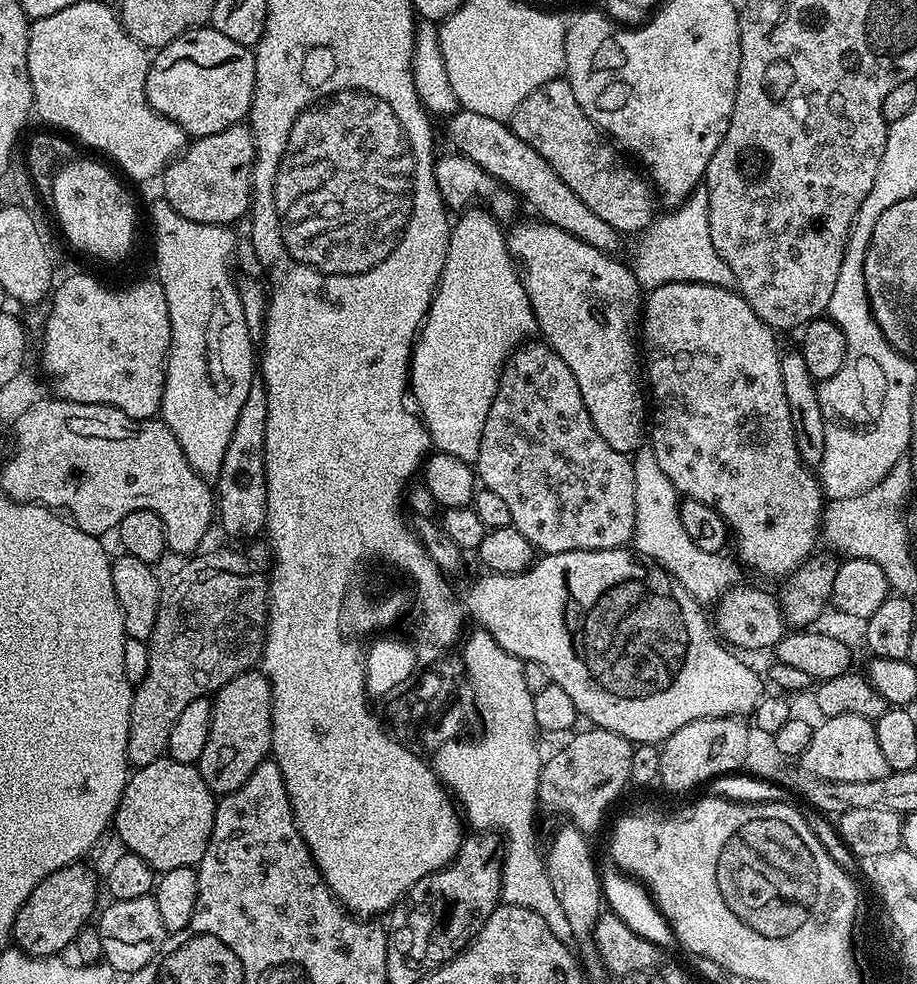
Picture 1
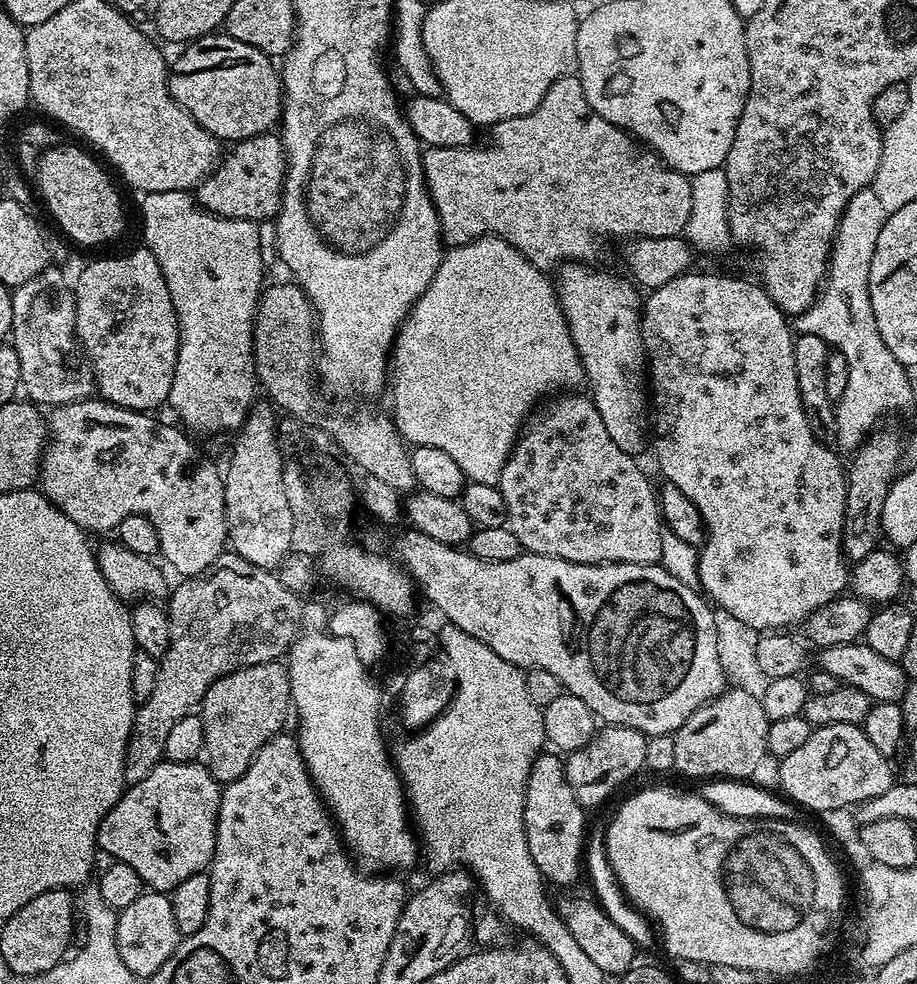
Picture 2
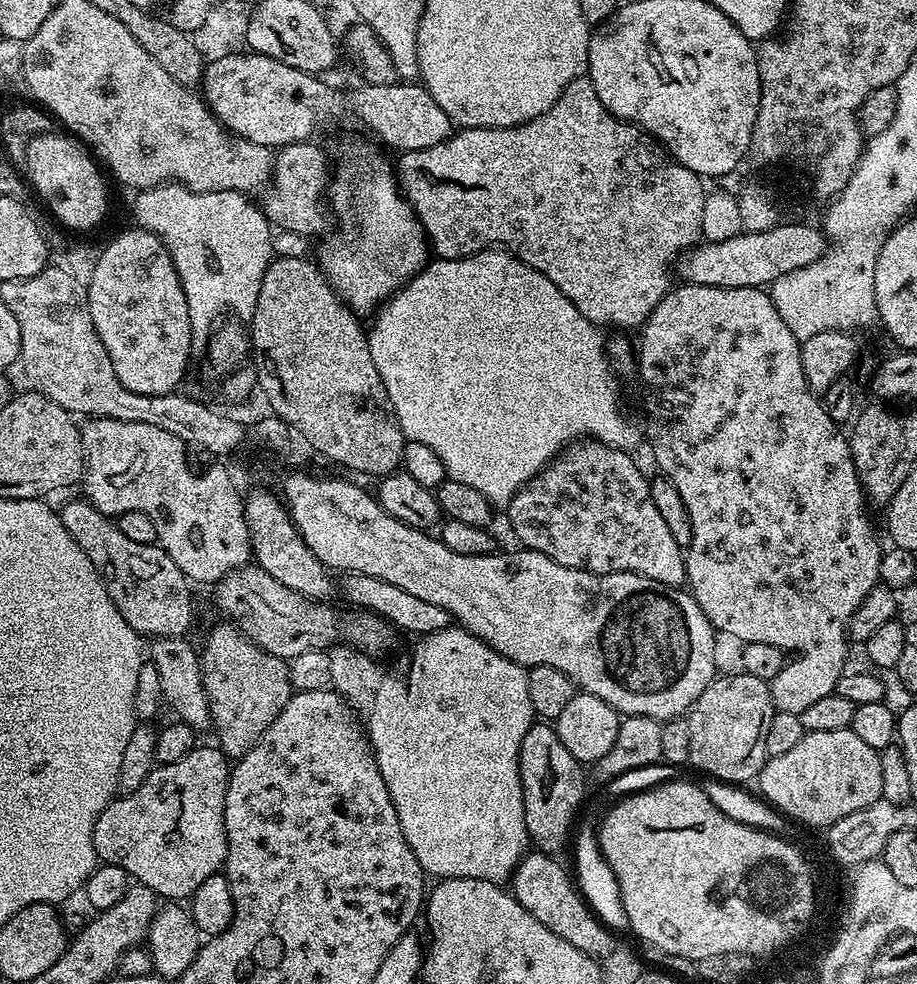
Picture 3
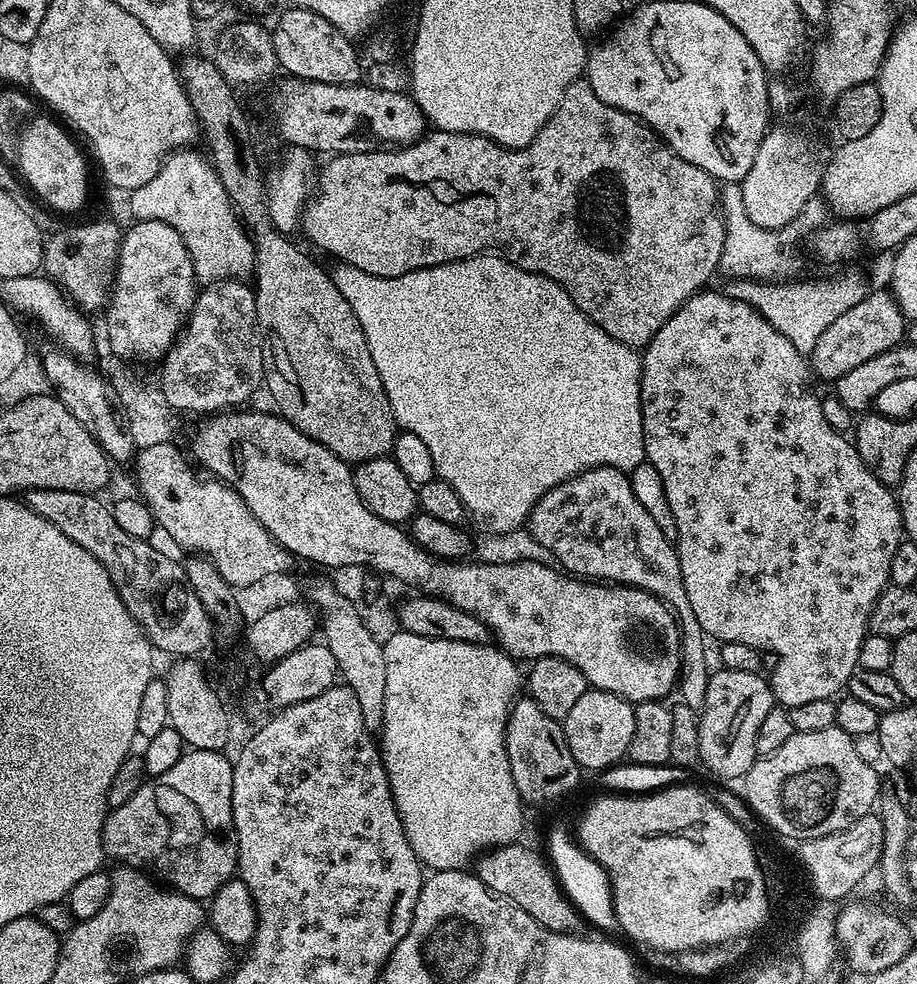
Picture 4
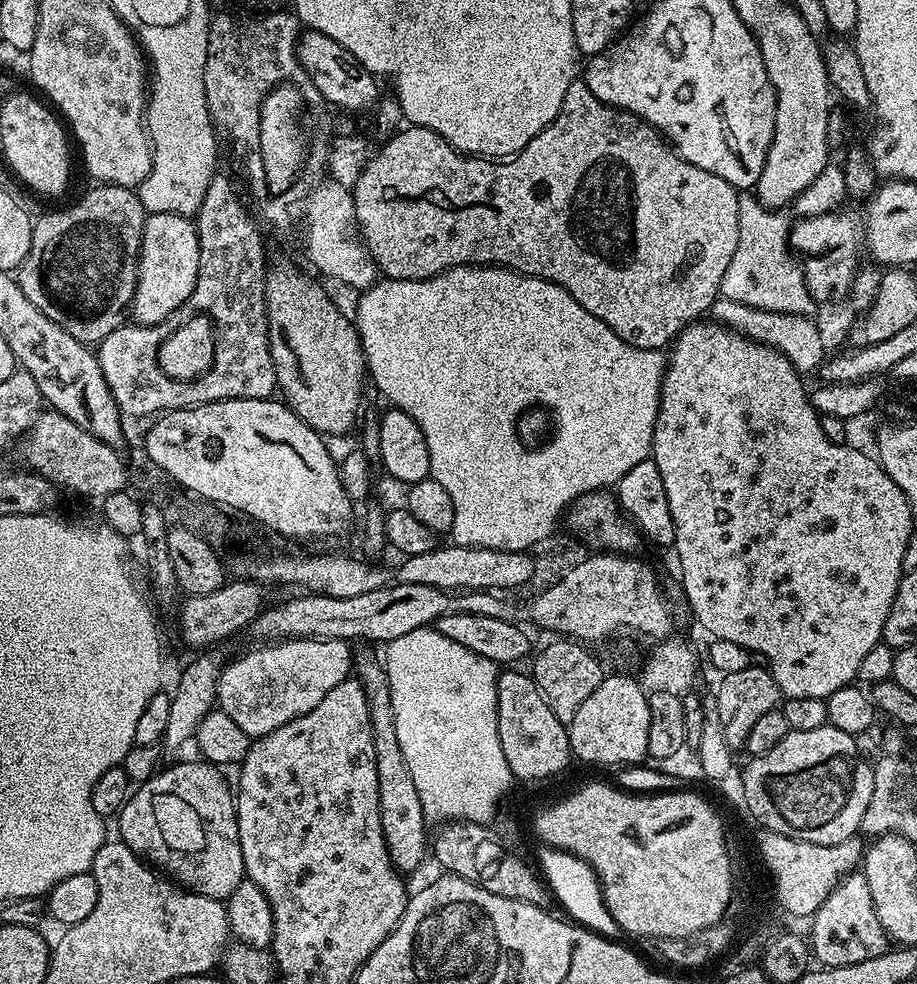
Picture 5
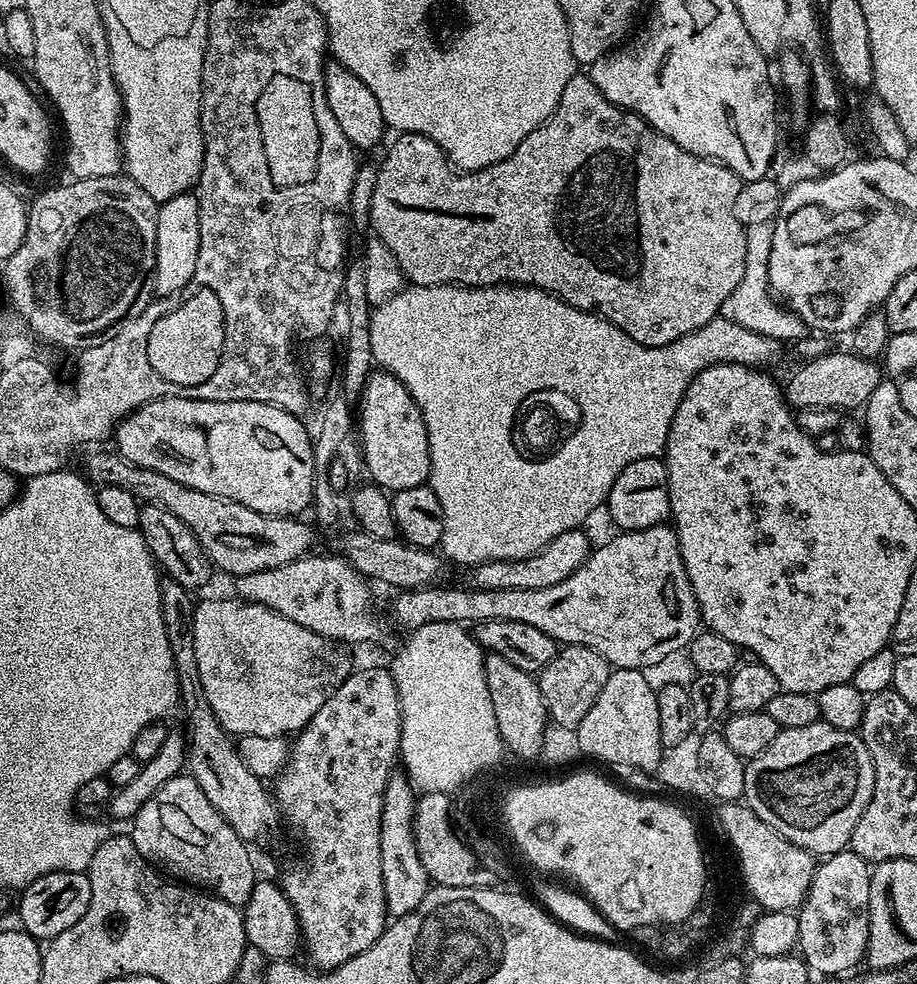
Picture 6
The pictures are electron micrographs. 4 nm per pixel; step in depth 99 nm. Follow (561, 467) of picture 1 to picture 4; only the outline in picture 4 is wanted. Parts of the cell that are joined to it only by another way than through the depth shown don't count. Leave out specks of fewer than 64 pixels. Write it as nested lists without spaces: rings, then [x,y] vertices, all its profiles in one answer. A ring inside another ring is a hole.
[[[587,468],[566,482],[554,486],[532,508],[528,516],[526,530],[542,544],[555,558],[565,573],[576,578],[587,578],[592,582],[611,582],[616,586],[641,588],[642,591],[657,596],[663,604],[667,604],[676,614],[680,626],[680,679],[678,681],[679,699],[686,706],[697,710],[706,702],[706,686],[710,675],[708,668],[708,652],[704,649],[706,634],[694,618],[694,610],[690,610],[690,598],[686,598],[686,586],[682,578],[682,566],[676,553],[673,541],[658,530],[658,522],[646,514],[642,502],[634,498],[632,481],[629,473],[622,468]]]

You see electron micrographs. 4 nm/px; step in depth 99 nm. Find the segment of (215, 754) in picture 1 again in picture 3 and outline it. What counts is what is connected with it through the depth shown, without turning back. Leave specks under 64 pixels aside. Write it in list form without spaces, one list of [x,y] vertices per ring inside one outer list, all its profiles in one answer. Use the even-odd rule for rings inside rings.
[[[223,623],[214,625],[204,640],[204,652],[202,648],[199,653],[200,673],[206,690],[208,709],[212,715],[211,727],[216,728],[215,743],[225,756],[239,758],[245,756],[256,745],[258,738],[266,734],[270,722],[274,722],[274,718],[282,714],[282,706],[290,702],[294,691],[293,669],[289,661],[262,650],[253,640],[249,640],[235,624]]]

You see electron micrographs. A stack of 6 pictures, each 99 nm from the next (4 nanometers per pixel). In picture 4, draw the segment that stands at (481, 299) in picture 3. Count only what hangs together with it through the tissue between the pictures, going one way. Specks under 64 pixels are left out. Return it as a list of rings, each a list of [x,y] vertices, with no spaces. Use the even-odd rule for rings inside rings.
[[[499,254],[467,256],[464,260],[455,260],[454,262],[446,262],[442,266],[414,270],[410,274],[402,274],[398,278],[378,278],[377,276],[371,276],[343,262],[337,263],[335,266],[337,268],[334,270],[331,269],[330,272],[332,281],[334,282],[334,286],[338,286],[338,290],[342,290],[342,296],[346,298],[351,309],[354,310],[354,314],[357,315],[358,323],[362,328],[363,334],[366,336],[366,343],[369,347],[370,355],[374,358],[374,365],[378,368],[378,375],[382,380],[382,386],[385,387],[386,398],[389,399],[389,406],[392,407],[393,418],[403,431],[409,432],[410,434],[418,434],[418,438],[422,438],[422,442],[426,442],[426,446],[430,446],[430,455],[434,457],[437,477],[447,482],[450,486],[454,486],[454,494],[458,494],[458,498],[462,498],[465,513],[471,519],[473,516],[481,524],[481,529],[489,532],[508,532],[523,529],[528,523],[528,516],[532,513],[533,506],[540,501],[542,494],[546,494],[554,486],[566,482],[571,476],[585,472],[587,468],[610,466],[611,468],[631,470],[637,468],[639,464],[645,463],[644,419],[642,418],[642,398],[640,397],[641,353],[635,348],[618,342],[618,338],[610,338],[610,334],[606,334],[606,330],[602,330],[602,326],[598,326],[589,316],[582,314],[582,310],[578,310],[578,306],[574,306],[570,294],[566,294],[566,290],[558,282],[554,282],[542,274],[534,274],[530,270],[522,270]]]

